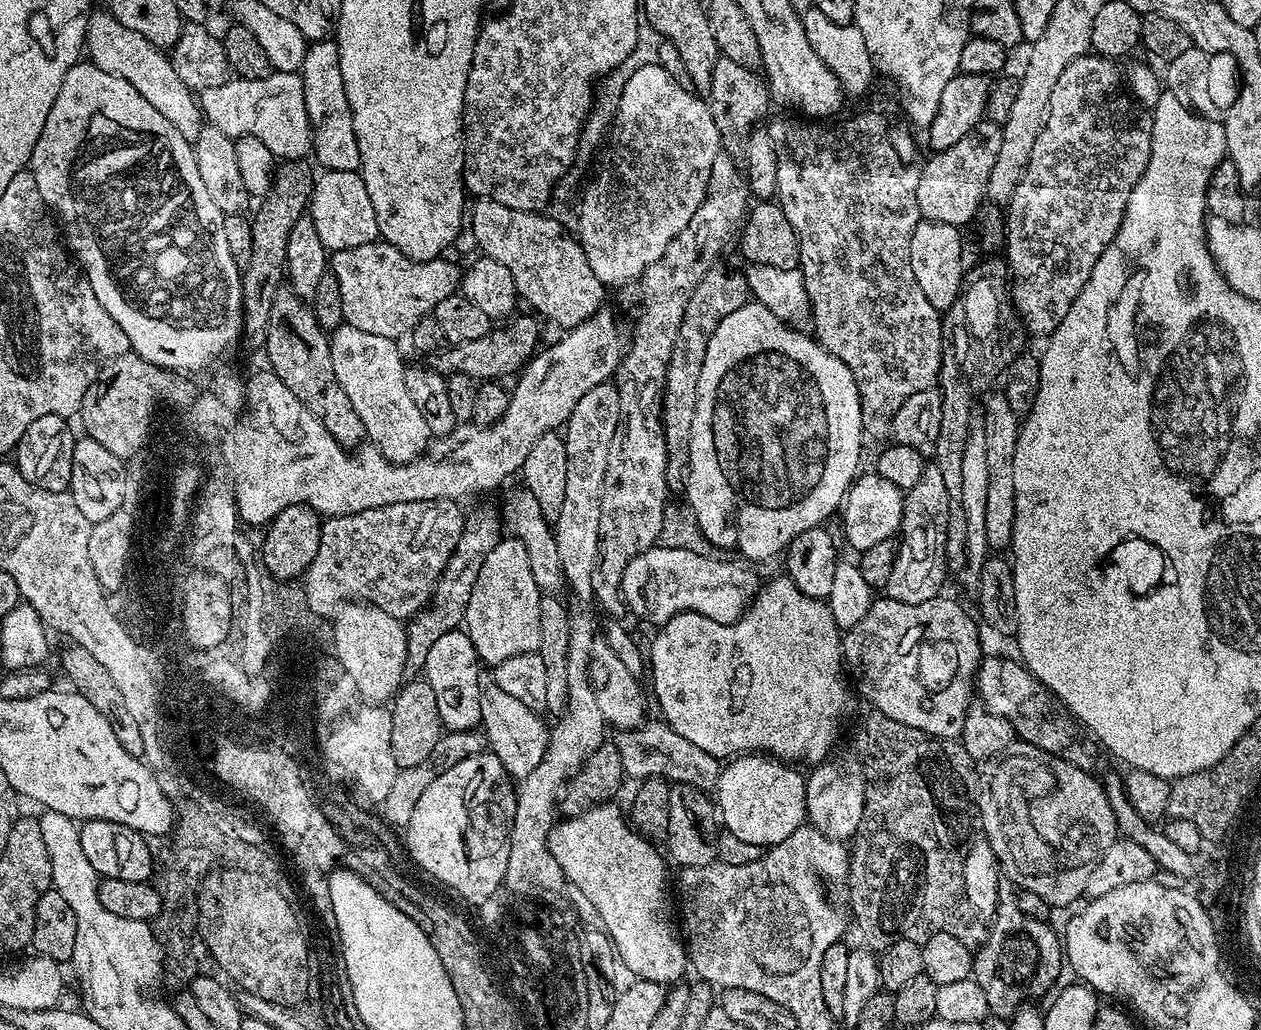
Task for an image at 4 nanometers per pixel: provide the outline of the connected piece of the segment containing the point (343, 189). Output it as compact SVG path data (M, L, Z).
M326 170L319 173L313 181L308 214L314 222L318 238L330 252L372 244L381 237L374 204L359 172Z

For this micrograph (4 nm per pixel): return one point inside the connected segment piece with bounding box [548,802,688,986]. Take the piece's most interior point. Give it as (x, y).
(623, 877)

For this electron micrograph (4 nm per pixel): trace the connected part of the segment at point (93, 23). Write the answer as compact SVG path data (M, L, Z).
M107 10L93 11L88 18L88 32L84 36L86 45L86 56L91 63L97 64L106 74L114 74L118 78L126 78L182 138L195 141L198 138L201 128L205 127L204 113L200 111L197 97L186 84L178 78L174 71L171 59L161 49L155 48L142 34L134 34L122 22L113 18Z

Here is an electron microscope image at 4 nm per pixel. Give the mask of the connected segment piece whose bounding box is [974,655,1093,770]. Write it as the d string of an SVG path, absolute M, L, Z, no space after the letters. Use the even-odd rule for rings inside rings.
M985 655L981 659L980 670L976 673L974 688L978 693L979 703L988 711L1009 720L1014 726L1017 737L1023 743L1033 744L1037 750L1049 752L1051 756L1060 756L1082 769L1088 770L1093 767L1092 748L1080 737L1081 729L1077 721L1067 715L1059 716L1052 709L1054 700L1048 689L1024 667L1019 659L1003 660L1000 656Z

